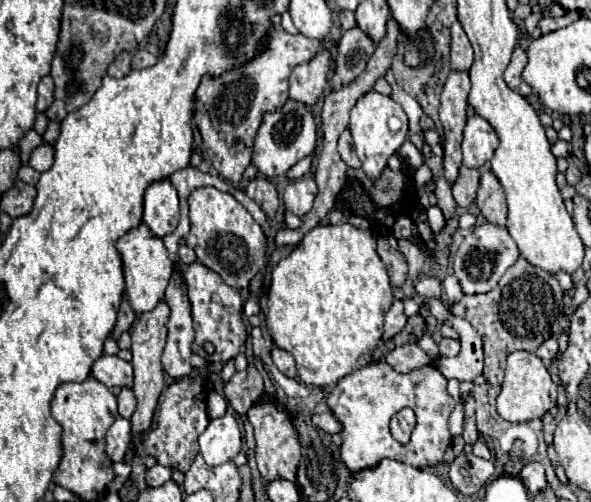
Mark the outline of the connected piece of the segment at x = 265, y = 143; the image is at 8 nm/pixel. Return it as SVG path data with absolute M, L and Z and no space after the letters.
M288 100L280 112L264 114L264 122L254 140L252 164L266 178L284 176L296 162L312 154L314 148L316 148L316 124L310 114L310 108L300 102Z

